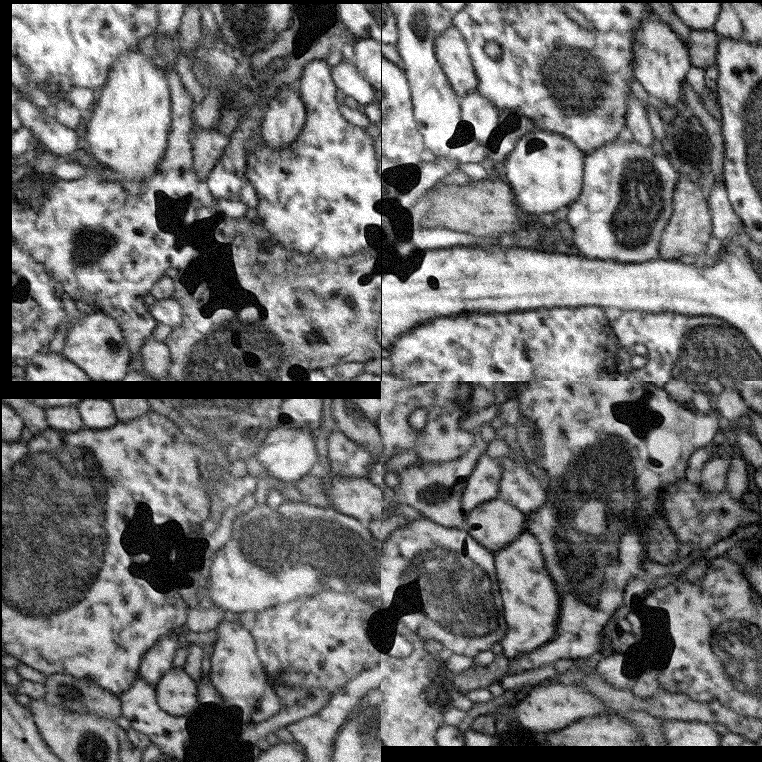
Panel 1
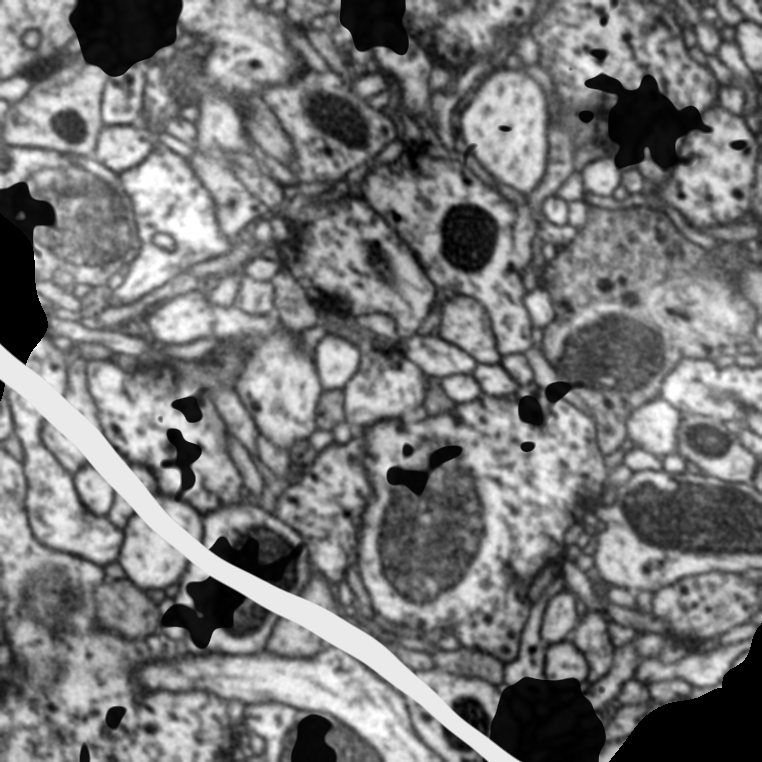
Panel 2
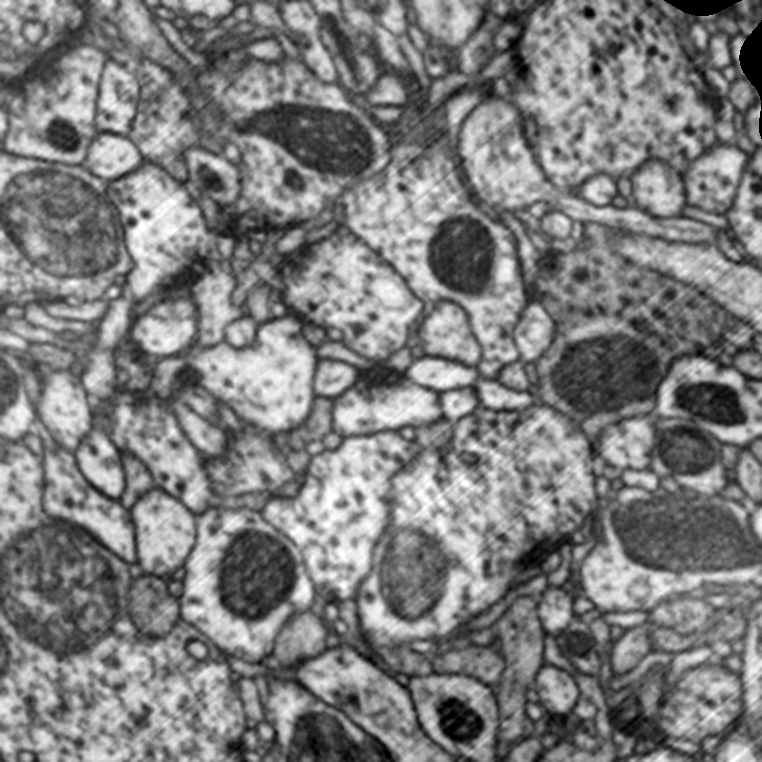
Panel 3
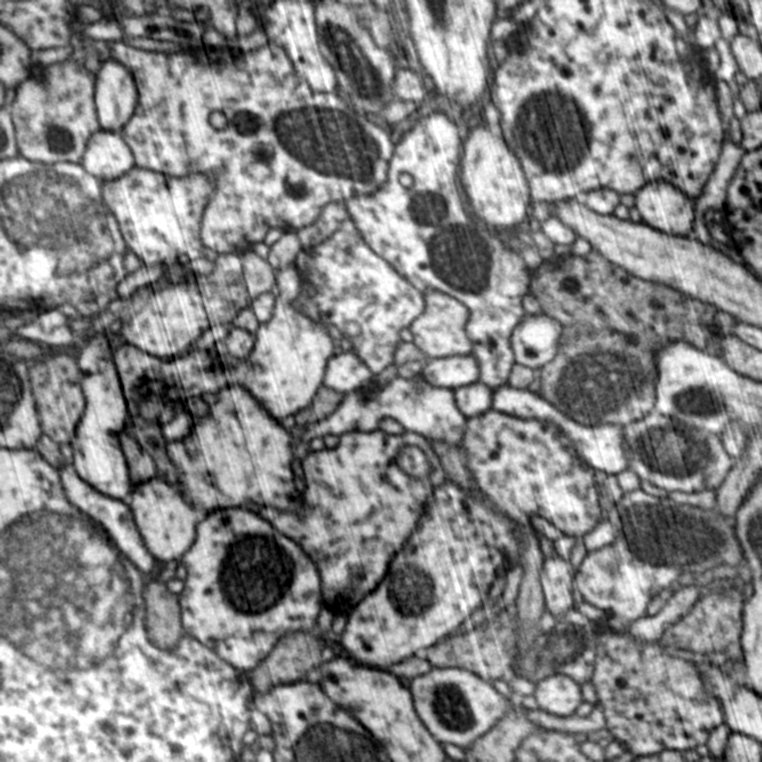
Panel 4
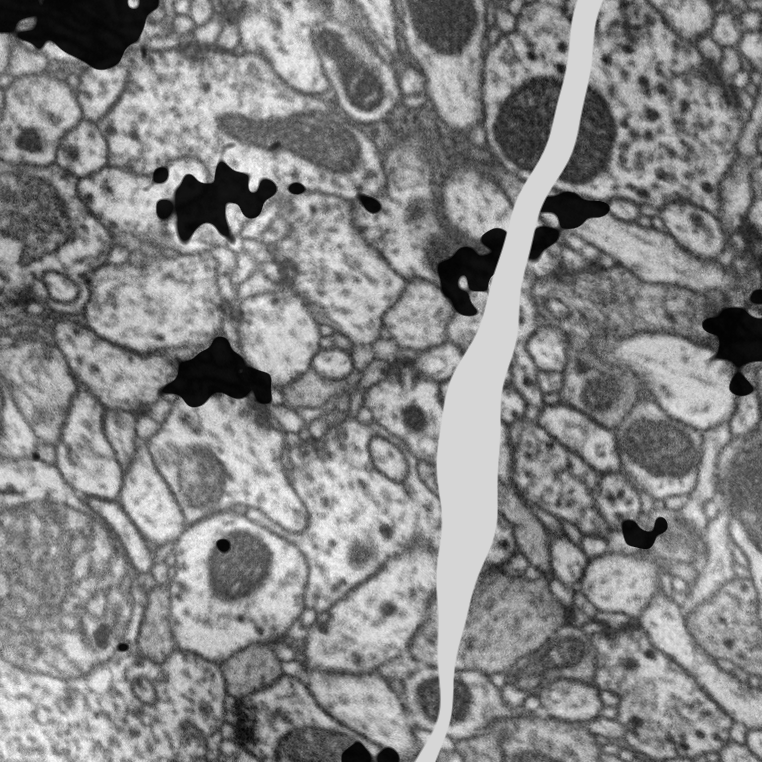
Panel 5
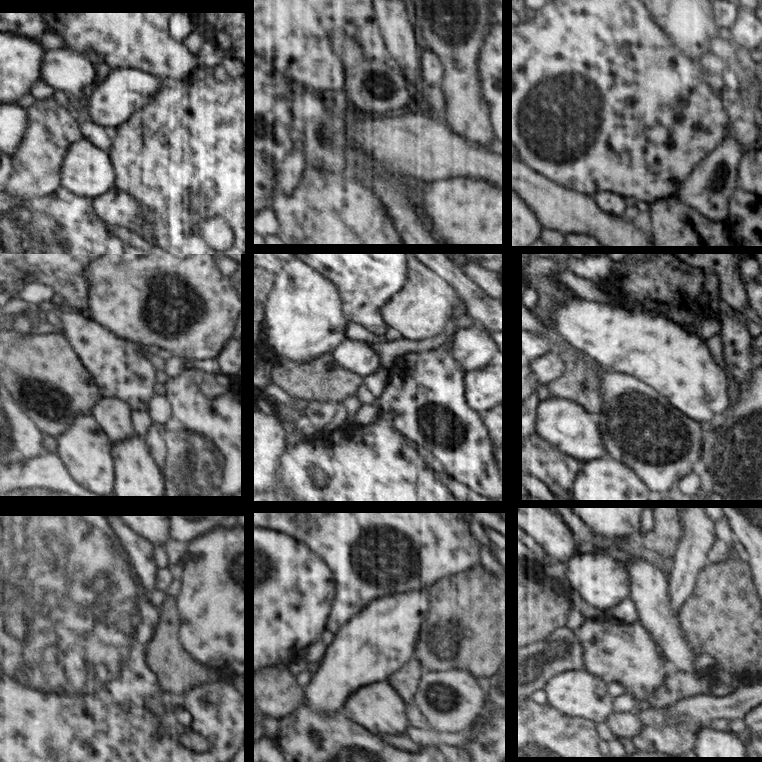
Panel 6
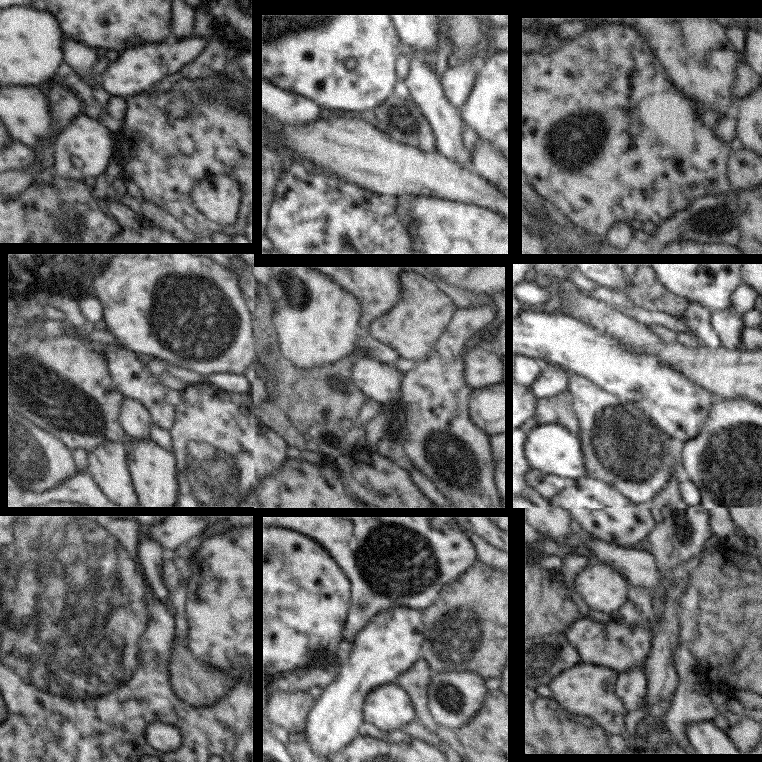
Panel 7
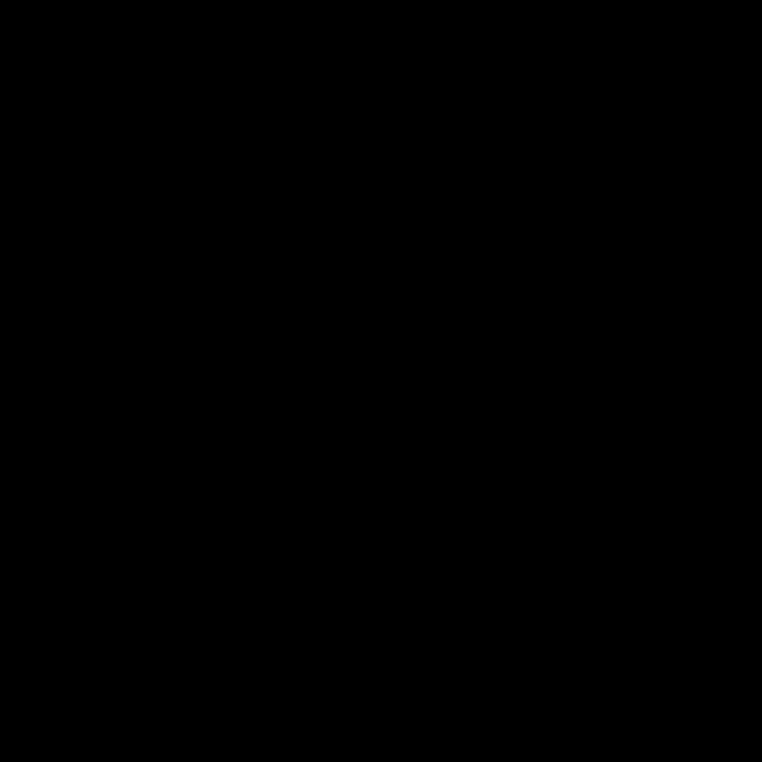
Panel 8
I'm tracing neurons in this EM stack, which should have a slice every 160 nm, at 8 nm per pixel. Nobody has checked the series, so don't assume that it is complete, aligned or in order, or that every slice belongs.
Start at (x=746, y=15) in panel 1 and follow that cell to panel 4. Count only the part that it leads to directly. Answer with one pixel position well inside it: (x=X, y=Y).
(x=418, y=407)

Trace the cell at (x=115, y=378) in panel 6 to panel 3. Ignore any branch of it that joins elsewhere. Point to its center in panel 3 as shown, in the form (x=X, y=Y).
(x=271, y=383)

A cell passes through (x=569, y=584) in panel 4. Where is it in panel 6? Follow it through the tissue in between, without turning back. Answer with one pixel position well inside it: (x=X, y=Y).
(x=547, y=526)

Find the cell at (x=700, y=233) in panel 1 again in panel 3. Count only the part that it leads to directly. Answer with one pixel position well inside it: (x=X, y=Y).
(x=304, y=636)

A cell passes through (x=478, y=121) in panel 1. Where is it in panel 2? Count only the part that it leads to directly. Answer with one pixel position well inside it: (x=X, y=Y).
(x=96, y=489)

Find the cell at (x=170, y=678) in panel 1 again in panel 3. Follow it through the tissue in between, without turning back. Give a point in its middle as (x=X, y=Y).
(x=557, y=692)

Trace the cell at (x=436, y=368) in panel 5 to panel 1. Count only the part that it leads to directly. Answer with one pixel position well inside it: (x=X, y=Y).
(x=54, y=373)

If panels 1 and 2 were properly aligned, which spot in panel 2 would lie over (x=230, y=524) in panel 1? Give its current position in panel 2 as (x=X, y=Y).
(x=621, y=491)

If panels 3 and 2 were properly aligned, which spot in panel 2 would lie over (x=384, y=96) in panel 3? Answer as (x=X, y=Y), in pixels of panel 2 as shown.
(x=394, y=84)

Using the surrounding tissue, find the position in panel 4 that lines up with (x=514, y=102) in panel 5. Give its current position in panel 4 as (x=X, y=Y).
(x=525, y=104)

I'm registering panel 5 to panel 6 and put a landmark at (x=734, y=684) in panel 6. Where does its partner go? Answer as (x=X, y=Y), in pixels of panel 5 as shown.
(x=743, y=694)

